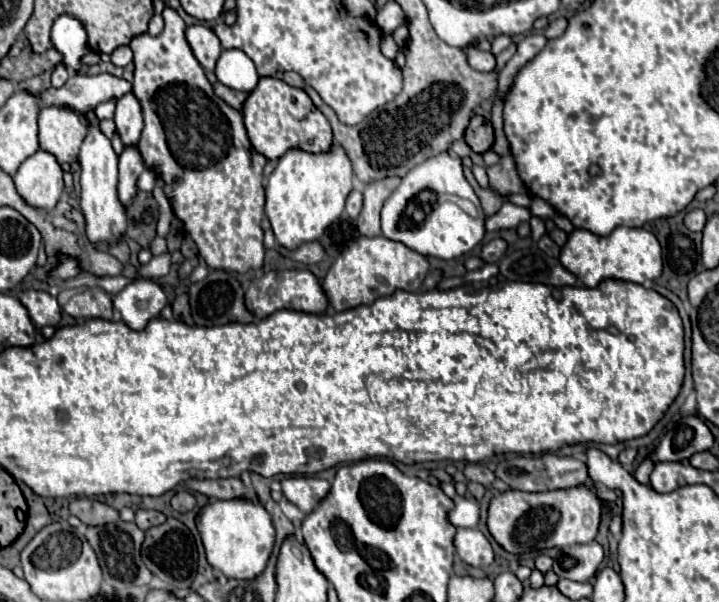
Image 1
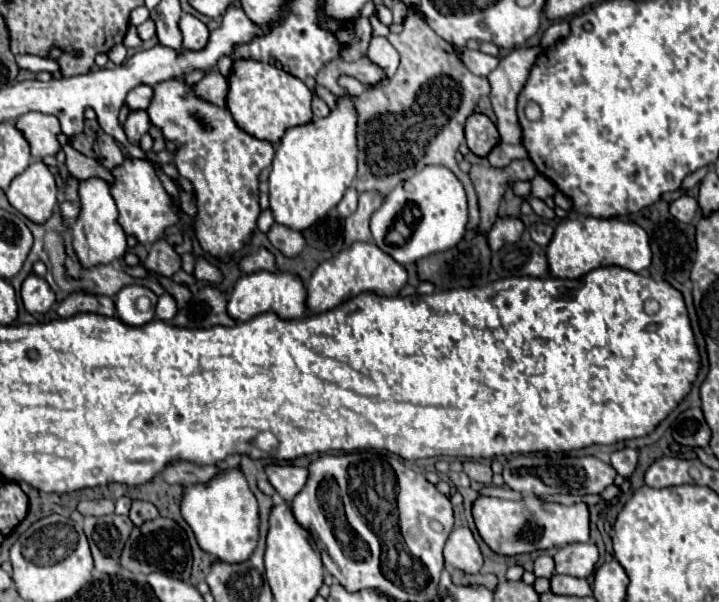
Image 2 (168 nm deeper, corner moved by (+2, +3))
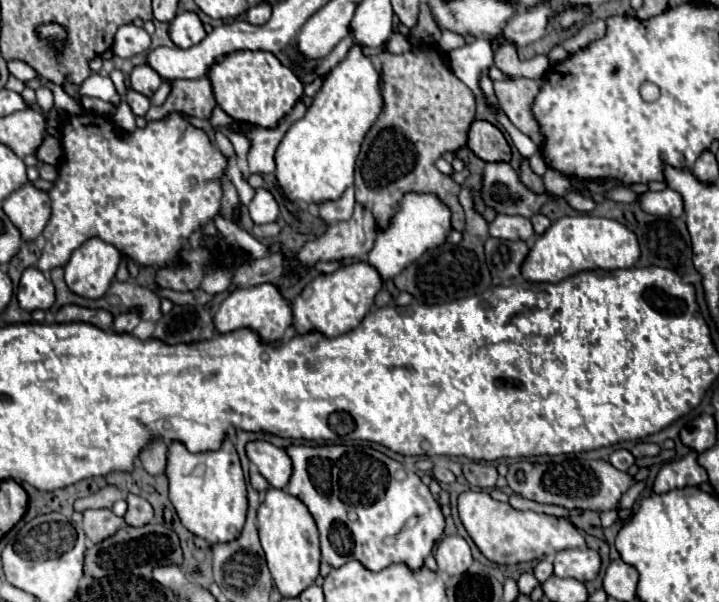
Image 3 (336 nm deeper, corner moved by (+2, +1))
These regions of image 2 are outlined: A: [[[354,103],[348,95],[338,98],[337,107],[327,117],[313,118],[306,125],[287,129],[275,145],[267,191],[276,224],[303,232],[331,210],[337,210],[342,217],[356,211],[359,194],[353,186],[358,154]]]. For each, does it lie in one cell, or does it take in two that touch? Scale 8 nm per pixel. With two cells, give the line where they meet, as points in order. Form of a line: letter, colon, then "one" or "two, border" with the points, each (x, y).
A: two, border (352, 186), (341, 196), (335, 209)

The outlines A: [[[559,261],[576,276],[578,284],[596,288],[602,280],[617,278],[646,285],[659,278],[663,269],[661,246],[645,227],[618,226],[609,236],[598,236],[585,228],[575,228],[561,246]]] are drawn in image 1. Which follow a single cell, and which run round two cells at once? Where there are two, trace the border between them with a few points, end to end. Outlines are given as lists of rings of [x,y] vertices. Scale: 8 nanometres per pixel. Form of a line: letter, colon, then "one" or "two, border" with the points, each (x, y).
A: one

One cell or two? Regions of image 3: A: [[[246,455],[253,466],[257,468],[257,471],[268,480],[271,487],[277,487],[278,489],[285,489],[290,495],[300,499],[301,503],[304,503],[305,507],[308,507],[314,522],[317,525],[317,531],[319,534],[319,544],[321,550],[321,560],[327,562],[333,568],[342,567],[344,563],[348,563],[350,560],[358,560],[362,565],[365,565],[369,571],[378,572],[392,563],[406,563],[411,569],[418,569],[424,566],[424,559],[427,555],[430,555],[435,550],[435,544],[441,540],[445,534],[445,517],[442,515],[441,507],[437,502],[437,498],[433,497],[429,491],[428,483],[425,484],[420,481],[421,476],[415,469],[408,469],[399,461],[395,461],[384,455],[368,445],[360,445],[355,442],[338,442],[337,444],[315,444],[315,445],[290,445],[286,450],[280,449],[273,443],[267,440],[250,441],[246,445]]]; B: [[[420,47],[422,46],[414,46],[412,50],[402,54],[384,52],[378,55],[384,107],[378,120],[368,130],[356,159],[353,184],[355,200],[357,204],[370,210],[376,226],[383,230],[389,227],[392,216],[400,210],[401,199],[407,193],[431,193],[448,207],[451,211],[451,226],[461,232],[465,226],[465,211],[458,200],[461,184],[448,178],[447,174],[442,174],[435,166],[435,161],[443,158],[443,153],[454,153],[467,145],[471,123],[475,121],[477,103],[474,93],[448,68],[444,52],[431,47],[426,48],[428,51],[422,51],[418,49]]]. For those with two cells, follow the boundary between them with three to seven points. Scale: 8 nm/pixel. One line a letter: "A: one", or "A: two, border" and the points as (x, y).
A: two, border (286, 450), (285, 452), (291, 462), (291, 473), (285, 488)
B: one

